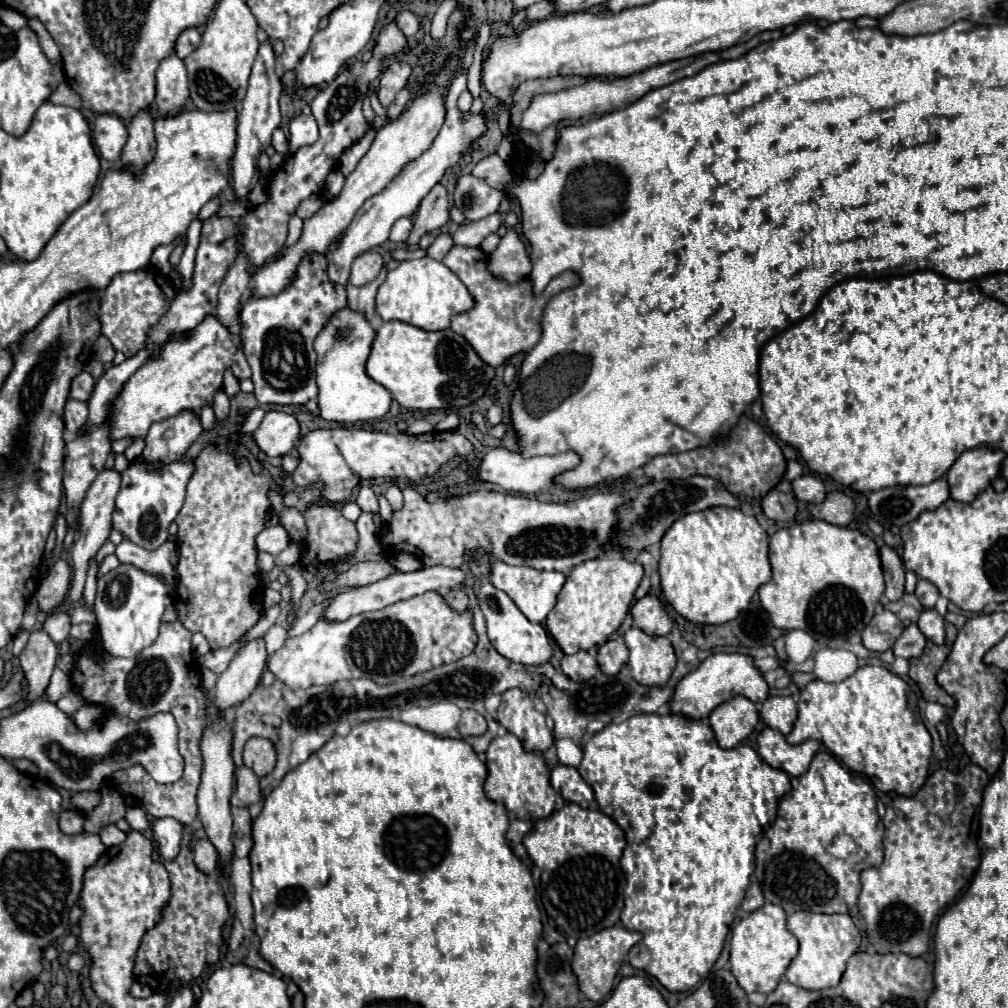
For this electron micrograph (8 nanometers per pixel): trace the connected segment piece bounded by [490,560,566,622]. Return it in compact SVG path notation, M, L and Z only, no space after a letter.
M492 560L490 572L492 572L492 584L498 590L506 592L530 622L544 622L546 620L546 616L554 608L556 596L558 596L562 584L566 580L566 576L562 572L534 570L534 568L528 568L528 566L508 566L500 560Z

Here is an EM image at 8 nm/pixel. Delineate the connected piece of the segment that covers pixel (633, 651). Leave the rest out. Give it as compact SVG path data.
M632 626L626 634L624 634L626 646L630 650L630 670L632 670L632 678L644 686L664 686L672 674L672 670L676 668L676 654L674 648L670 644L670 640L666 636L648 636L644 634L640 628Z

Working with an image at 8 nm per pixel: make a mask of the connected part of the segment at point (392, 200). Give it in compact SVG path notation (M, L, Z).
M460 76L452 82L448 96L446 96L446 106L448 106L448 114L446 114L446 122L442 126L442 130L438 132L434 144L416 160L412 160L410 164L406 164L400 172L398 178L394 178L388 188L384 188L384 192L368 198L362 208L356 212L354 220L350 222L350 226L344 230L344 236L340 238L340 244L336 250L328 250L326 252L326 260L328 260L328 278L334 284L346 286L348 278L350 278L350 266L354 262L354 258L358 258L360 254L384 244L388 240L390 228L392 224L400 218L400 216L412 216L418 208L418 204L422 202L422 198L440 182L440 178L444 176L446 168L454 166L464 150L468 150L476 138L480 138L486 130L486 116L482 114L464 114L458 110L456 106L456 98L460 96Z

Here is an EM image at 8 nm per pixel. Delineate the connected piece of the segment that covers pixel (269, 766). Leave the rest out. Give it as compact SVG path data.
M252 738L244 746L244 766L254 770L258 778L270 774L276 766L276 752L270 740Z

